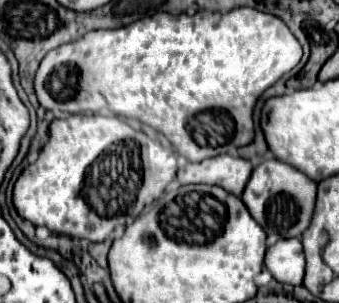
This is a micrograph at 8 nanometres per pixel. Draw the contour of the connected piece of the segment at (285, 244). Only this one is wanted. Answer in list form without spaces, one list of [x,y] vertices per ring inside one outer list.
[[[299,238],[277,240],[265,252],[265,268],[277,282],[299,286],[305,272],[305,256]]]

